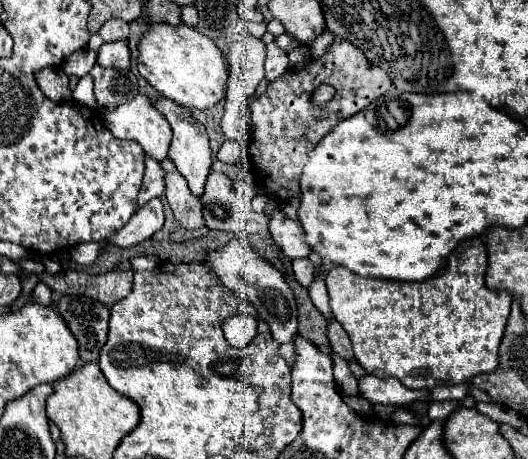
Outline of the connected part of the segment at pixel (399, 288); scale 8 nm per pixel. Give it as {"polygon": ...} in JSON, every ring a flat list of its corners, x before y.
{"polygon":[[480,237,464,241,452,253,448,265,420,283,360,277,346,267,334,267,326,275,330,307,338,323,346,329,356,361,366,373,376,377,398,377,408,389,432,389,438,385,458,385,470,381,478,373,490,373,498,367,498,345,510,315,512,295,508,291,492,291,484,283,488,265,486,247]]}

